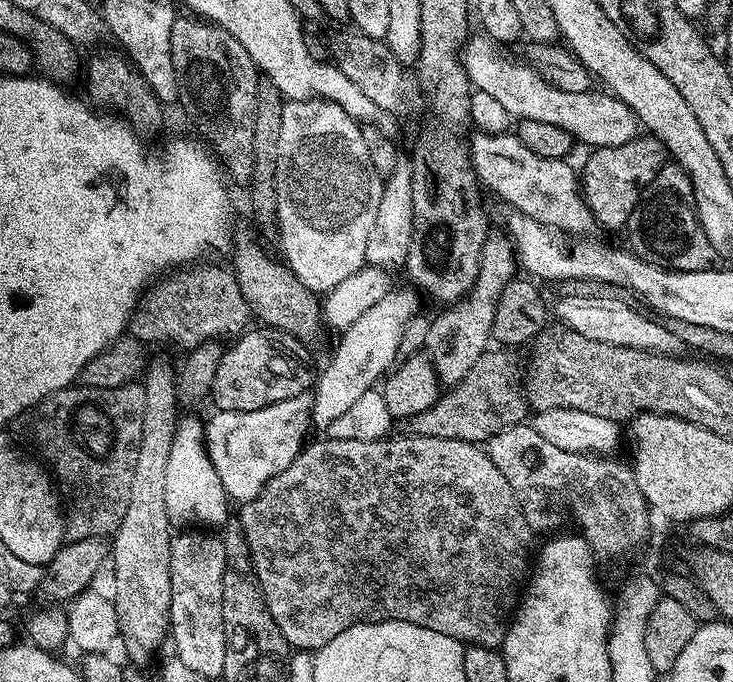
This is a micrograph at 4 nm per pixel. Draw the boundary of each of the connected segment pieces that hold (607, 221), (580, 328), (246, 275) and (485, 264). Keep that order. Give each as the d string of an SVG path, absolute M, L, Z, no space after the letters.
M637 138L626 142L626 146L606 146L605 148L598 148L587 153L589 156L588 161L584 164L584 172L582 168L582 195L586 206L590 210L593 221L599 227L601 224L604 228L623 229L627 225L634 206L638 206L642 190L664 167L666 163L664 148L660 145L659 140L655 138L647 139Z
M560 296L557 299L554 316L563 327L582 334L594 342L606 342L610 346L633 348L643 352L656 352L659 356L680 356L685 351L682 342L670 334L667 323L643 316L638 309L632 308L629 302L614 302L614 298L582 298L581 296Z
M237 239L234 244L236 268L234 275L246 298L251 315L261 325L289 332L297 340L311 342L322 329L322 304L317 293L312 292L298 280L287 263L264 256L264 252L252 240Z
M490 234L480 251L480 265L478 266L478 278L472 289L456 303L447 305L432 320L428 333L424 336L424 348L429 360L431 360L436 379L441 385L453 386L460 384L462 378L489 351L492 340L492 327L494 326L494 310L498 310L498 298L502 290L510 281L517 279L518 265L516 262L516 250L507 235Z

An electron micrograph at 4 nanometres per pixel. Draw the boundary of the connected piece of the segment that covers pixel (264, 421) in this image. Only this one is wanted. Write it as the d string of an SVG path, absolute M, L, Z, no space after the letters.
M308 392L274 402L262 410L216 410L213 413L206 420L208 457L214 470L218 470L218 478L222 478L229 497L239 502L258 498L270 478L289 468L306 447L308 428L313 427L312 397Z

